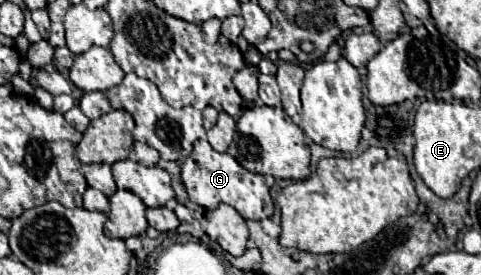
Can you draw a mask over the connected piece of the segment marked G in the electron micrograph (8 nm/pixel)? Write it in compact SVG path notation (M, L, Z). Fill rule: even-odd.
M207 140L195 142L193 152L181 164L181 180L187 188L189 200L203 206L205 210L213 210L219 204L229 204L245 220L265 220L273 216L273 200L265 184L265 178L261 174L245 170L231 154L213 150L213 146Z

